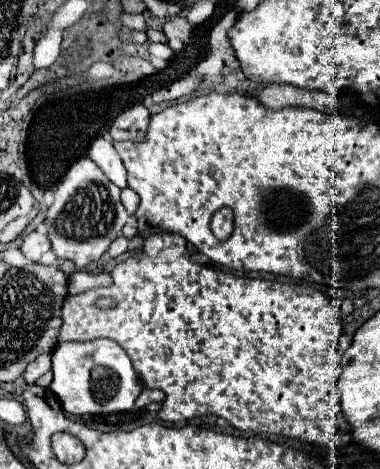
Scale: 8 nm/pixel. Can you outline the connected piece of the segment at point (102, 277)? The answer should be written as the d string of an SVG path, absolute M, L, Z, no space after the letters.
M77 270L69 276L69 294L81 294L85 290L91 290L95 286L101 286L101 282L109 284L109 274L91 274L87 270Z

